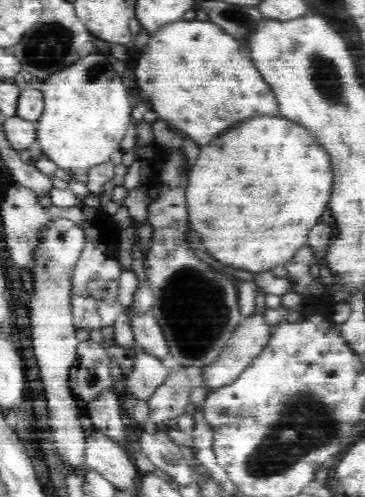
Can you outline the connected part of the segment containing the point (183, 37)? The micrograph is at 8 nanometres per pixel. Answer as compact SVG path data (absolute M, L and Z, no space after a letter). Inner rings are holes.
M200 19L175 21L158 29L149 39L135 67L136 83L146 93L152 109L160 115L160 119L184 131L194 143L208 145L214 137L250 117L278 115L279 103L274 89L266 83L265 77L247 52L242 55L240 49L244 47L238 45L238 40L226 35L226 31L222 31L218 25Z

